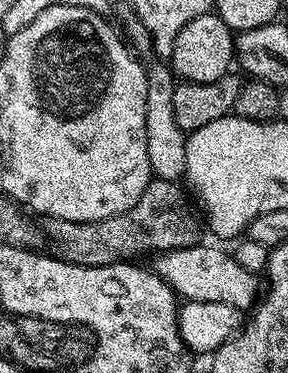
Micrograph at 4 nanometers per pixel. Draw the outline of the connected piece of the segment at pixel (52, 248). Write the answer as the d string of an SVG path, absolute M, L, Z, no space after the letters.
M150 179L139 202L135 202L131 210L115 214L111 218L95 222L46 219L41 228L45 244L49 247L46 249L68 264L98 268L129 262L137 258L133 256L149 256L152 252L168 254L198 247L200 240L197 239L201 236L202 225L198 213L191 207L190 197L181 193L179 185L181 184L172 180Z

